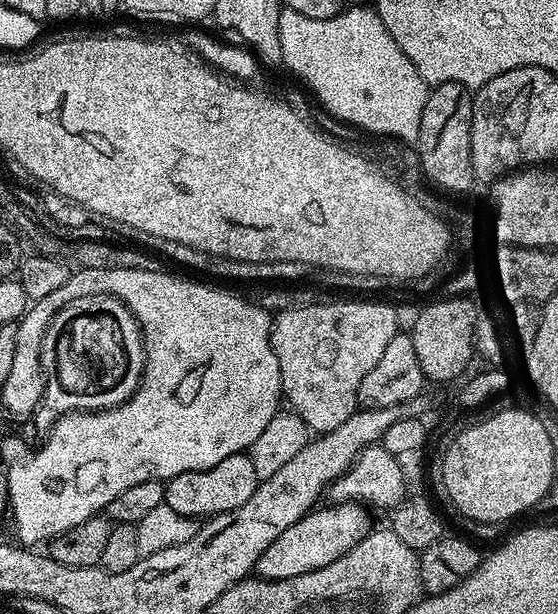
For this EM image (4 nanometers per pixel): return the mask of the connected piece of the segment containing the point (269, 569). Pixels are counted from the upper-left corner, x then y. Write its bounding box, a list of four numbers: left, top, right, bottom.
[254,502,373,582]

